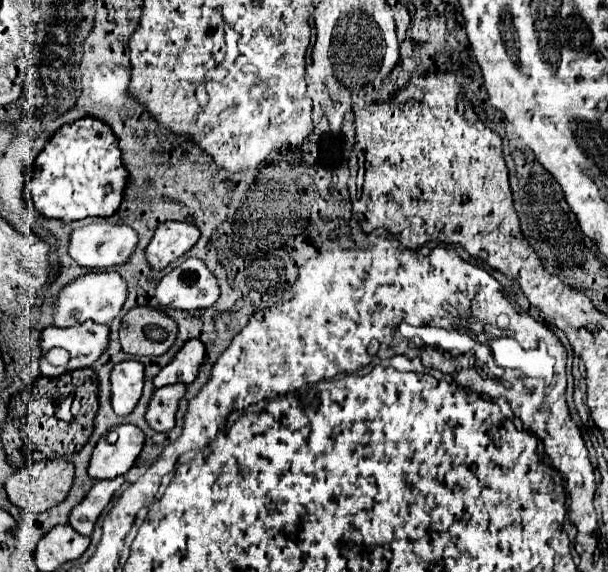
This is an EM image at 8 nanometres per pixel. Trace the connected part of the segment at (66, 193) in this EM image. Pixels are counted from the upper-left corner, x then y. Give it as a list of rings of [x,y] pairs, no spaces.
[[[94,116],[80,118],[72,124],[64,124],[40,154],[40,168],[36,166],[26,184],[26,198],[34,202],[40,214],[46,218],[58,218],[64,222],[82,220],[86,216],[108,218],[112,216],[124,198],[128,182],[128,170],[122,164],[118,138],[102,120]]]

